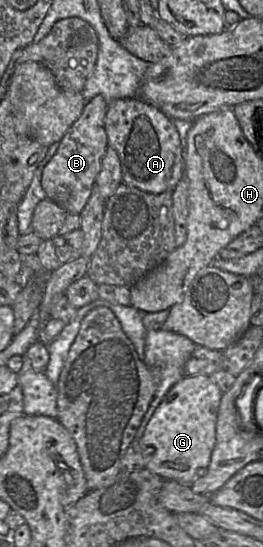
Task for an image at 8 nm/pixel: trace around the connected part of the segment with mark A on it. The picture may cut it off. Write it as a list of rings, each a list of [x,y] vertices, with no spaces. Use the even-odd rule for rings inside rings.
[[[139,98],[113,100],[109,103],[105,116],[105,131],[108,146],[113,148],[120,158],[123,183],[145,192],[160,194],[173,190],[184,178],[184,158],[178,130],[172,120],[154,106]]]

